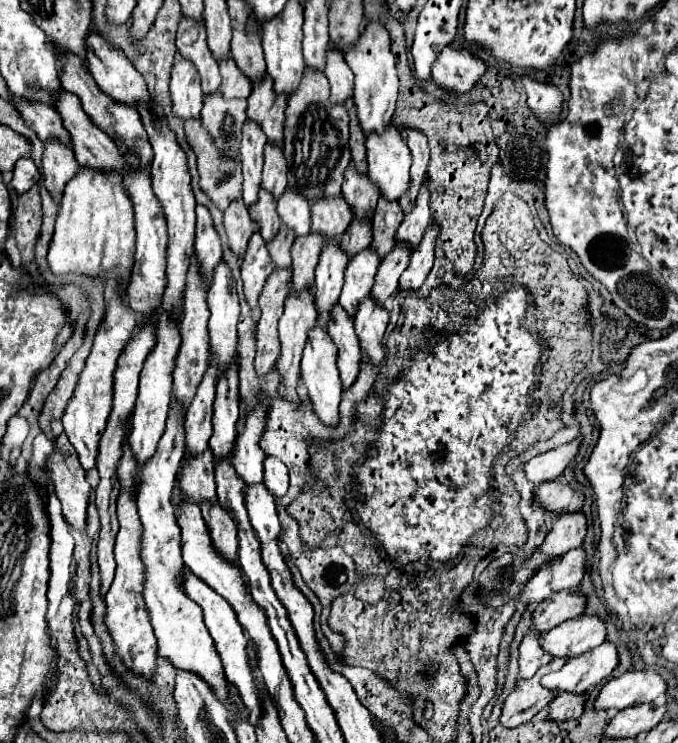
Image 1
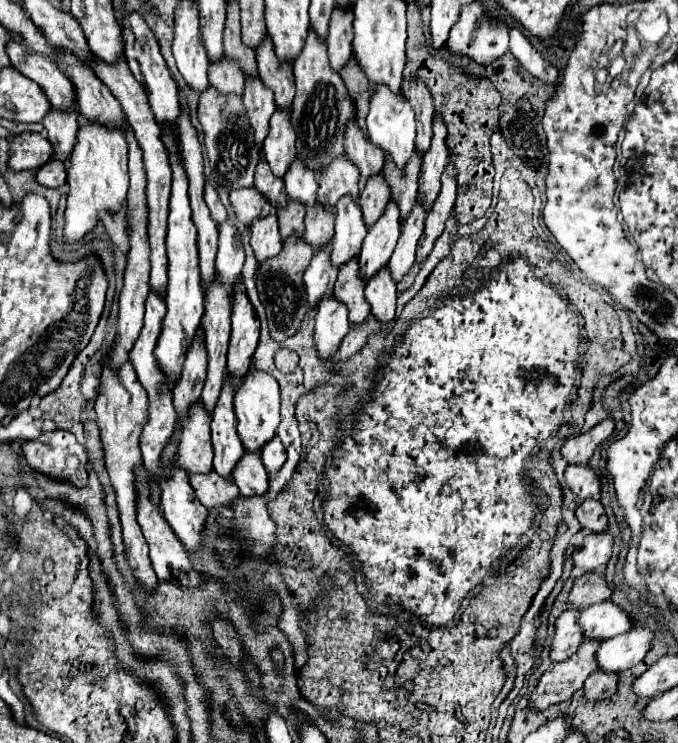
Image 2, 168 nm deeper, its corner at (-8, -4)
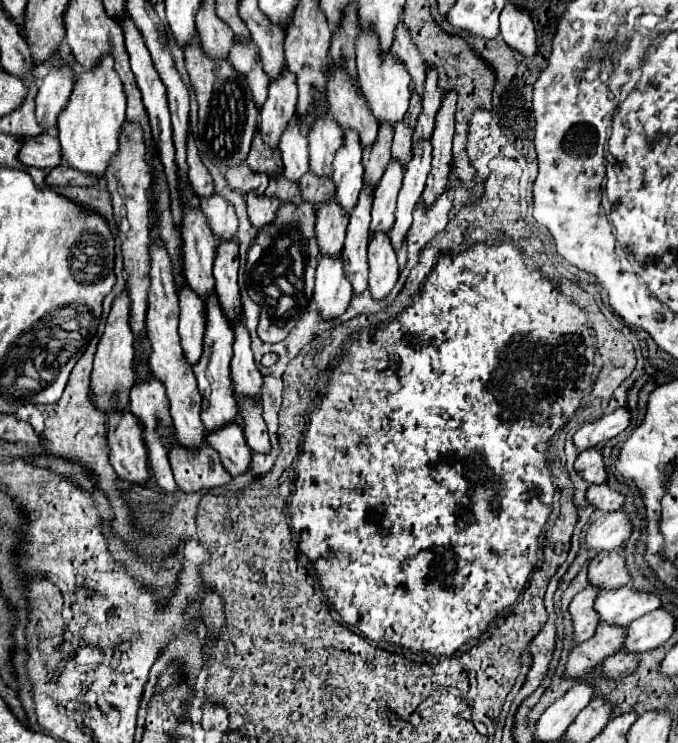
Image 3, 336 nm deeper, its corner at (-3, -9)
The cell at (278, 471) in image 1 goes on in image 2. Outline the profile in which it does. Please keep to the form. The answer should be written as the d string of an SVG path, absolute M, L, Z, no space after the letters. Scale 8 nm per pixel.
M275 437L275 441L267 443L267 449L263 449L263 457L261 457L265 469L269 475L275 475L283 463L287 461L287 453L285 453L285 447L281 445L281 441Z

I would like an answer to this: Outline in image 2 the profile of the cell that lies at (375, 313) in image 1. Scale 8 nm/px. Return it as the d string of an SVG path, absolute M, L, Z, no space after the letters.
M387 269L379 273L379 277L373 277L373 281L365 287L365 299L371 305L371 315L379 323L389 323L395 319L395 299L397 299L397 287L387 277Z

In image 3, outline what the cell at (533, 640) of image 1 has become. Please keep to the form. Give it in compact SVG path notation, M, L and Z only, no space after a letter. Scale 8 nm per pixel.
M586 586L580 590L572 604L570 604L570 614L572 614L572 624L574 624L574 644L584 642L584 638L594 636L594 630L598 626L598 612L594 610L594 600L602 592L600 586Z

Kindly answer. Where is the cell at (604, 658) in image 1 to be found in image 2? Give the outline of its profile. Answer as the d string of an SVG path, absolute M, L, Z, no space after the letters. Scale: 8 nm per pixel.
M633 627L631 631L613 637L611 641L603 641L595 655L597 669L601 673L615 673L627 671L635 667L647 655L651 647L653 633L645 627Z

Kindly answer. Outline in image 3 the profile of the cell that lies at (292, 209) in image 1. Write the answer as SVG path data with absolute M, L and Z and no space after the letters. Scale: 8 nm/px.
M292 120L292 124L282 132L278 148L284 160L284 174L286 178L298 182L304 172L308 172L308 142L306 136L300 132L300 122Z

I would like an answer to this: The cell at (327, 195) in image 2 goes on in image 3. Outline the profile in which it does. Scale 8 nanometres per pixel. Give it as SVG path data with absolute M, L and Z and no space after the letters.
M324 114L312 122L308 132L308 150L310 168L314 174L332 174L332 160L338 146L342 144L342 134L342 128L330 114Z

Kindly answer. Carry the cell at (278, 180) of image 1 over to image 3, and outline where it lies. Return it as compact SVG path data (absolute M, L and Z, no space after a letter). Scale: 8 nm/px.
M284 68L282 74L274 82L270 82L268 98L260 108L260 132L262 138L266 138L266 144L274 148L278 146L282 130L288 126L296 112L296 100L296 78L294 74L290 74L288 68Z

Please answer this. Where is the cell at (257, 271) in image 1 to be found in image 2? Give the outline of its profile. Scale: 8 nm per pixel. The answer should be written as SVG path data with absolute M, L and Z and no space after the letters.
M269 215L263 221L255 221L255 225L251 227L251 247L259 265L281 253L283 241L277 229L277 215Z

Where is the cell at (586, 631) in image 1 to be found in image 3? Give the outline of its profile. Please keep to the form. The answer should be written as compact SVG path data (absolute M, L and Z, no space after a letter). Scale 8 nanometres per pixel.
M620 586L614 590L604 590L598 596L596 610L602 620L628 626L632 620L640 618L654 608L660 608L660 598L652 592L634 590L630 586Z

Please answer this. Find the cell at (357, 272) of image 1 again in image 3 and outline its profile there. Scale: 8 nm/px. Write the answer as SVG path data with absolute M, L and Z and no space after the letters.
M390 160L374 192L370 232L388 232L390 226L394 224L396 196L400 190L402 176L404 176L404 166L398 160Z

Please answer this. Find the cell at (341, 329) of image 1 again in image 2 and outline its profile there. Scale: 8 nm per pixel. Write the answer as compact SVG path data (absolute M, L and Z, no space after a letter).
M357 259L351 261L347 269L339 271L339 277L335 281L335 299L347 307L349 323L361 325L369 317L369 305L363 297L365 285L363 281L359 281L359 277L355 277L355 265L357 265Z

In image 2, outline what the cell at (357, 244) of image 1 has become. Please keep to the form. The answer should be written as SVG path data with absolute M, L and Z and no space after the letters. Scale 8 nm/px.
M371 177L371 181L367 181L365 189L361 191L359 197L359 207L363 211L363 223L367 227L375 225L379 221L379 217L385 213L385 207L389 203L389 189L387 183L383 181L383 177Z

